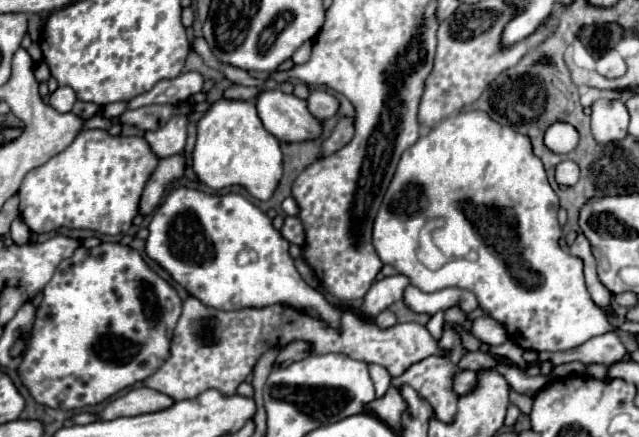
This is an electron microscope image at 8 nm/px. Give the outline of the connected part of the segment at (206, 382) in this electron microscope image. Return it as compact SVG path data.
M189 296L183 302L183 312L175 326L175 334L169 348L169 358L149 378L143 380L147 388L167 394L173 400L197 398L205 390L219 390L223 396L233 396L237 386L251 374L255 362L269 348L283 348L293 340L305 340L311 344L311 352L343 352L353 360L367 364L379 364L397 378L413 364L429 356L445 356L447 350L419 324L395 324L389 330L377 328L371 320L359 318L347 310L341 318L341 332L327 326L327 322L311 318L291 306L273 304L265 308L241 308L241 310L217 310L205 306L199 298Z

